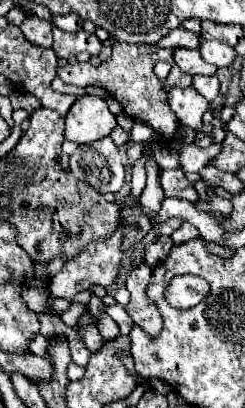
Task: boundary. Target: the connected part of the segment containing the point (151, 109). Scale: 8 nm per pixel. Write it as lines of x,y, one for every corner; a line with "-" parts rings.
114,42
112,44
112,56
102,62
100,66
92,66
92,64
66,64
64,68
58,68
58,78
62,78
66,84
74,84
74,86
88,86
92,82
98,82
100,86
104,86
108,90
110,96
114,96
124,112
134,118
134,120
142,120
152,124
152,128
164,138
164,140
174,140
178,138
178,118
174,116
174,112
168,106
168,96
166,96
166,88
170,84
190,84
192,76
184,74
176,64
172,64
170,74
162,80
156,78
154,74
154,62
156,60
172,60
174,56
174,48
160,48
160,50
152,50
156,48
156,44
124,44
124,42

